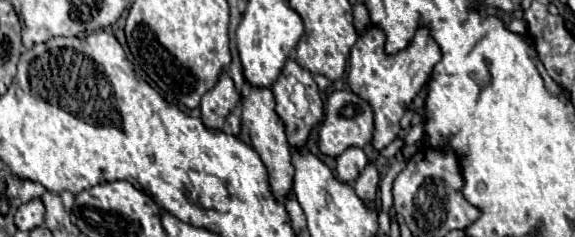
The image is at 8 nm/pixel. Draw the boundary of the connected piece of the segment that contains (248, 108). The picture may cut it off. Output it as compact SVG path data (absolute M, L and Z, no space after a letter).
M251 88L251 96L243 100L241 122L249 130L251 146L257 150L257 154L263 160L263 164L267 166L269 184L271 184L273 196L279 202L285 202L285 198L289 196L289 192L293 188L295 168L291 164L291 148L289 148L287 138L285 138L285 126L283 126L281 118L275 114L275 100L273 100L271 90L267 90L267 88Z

